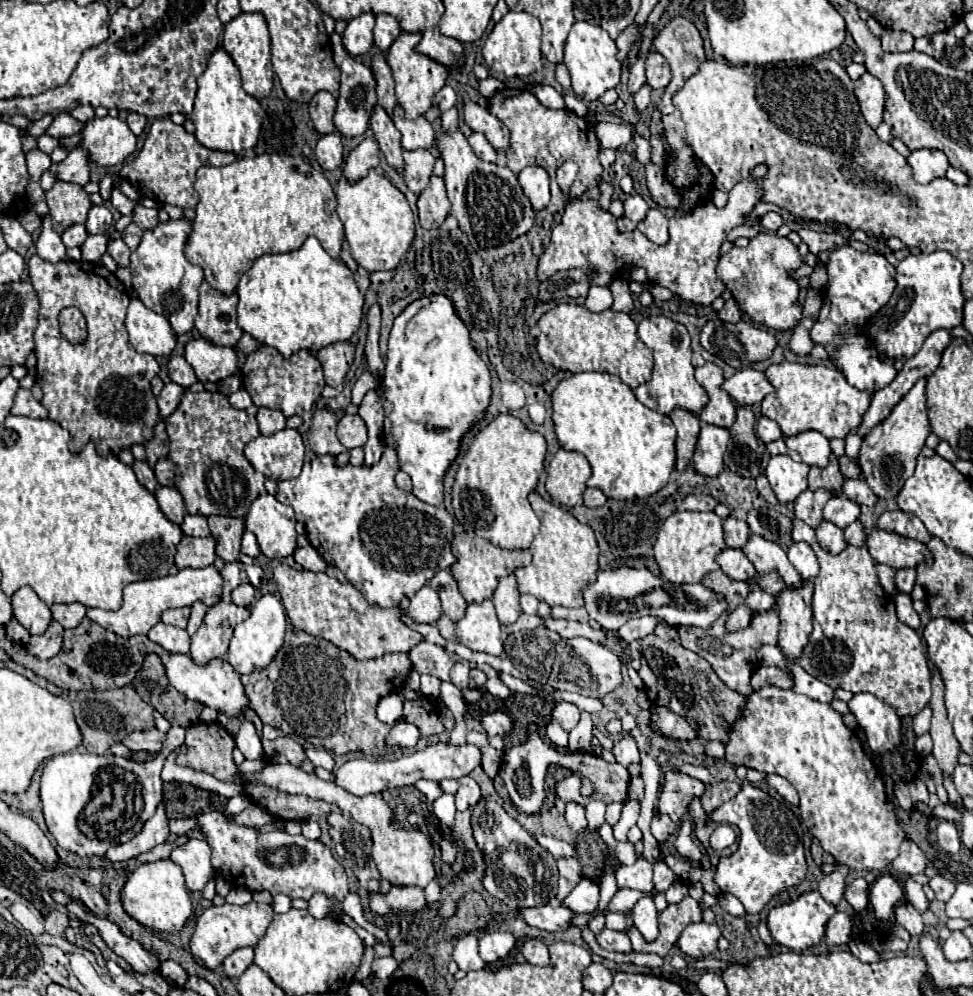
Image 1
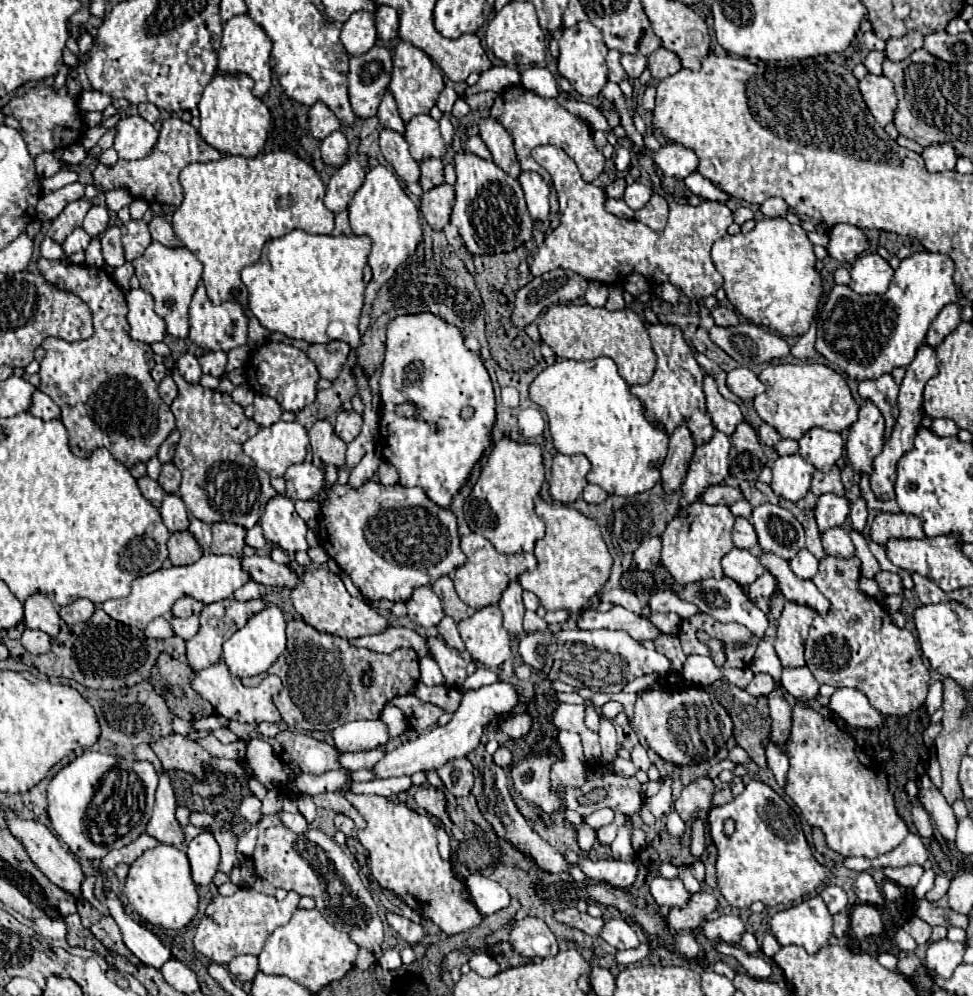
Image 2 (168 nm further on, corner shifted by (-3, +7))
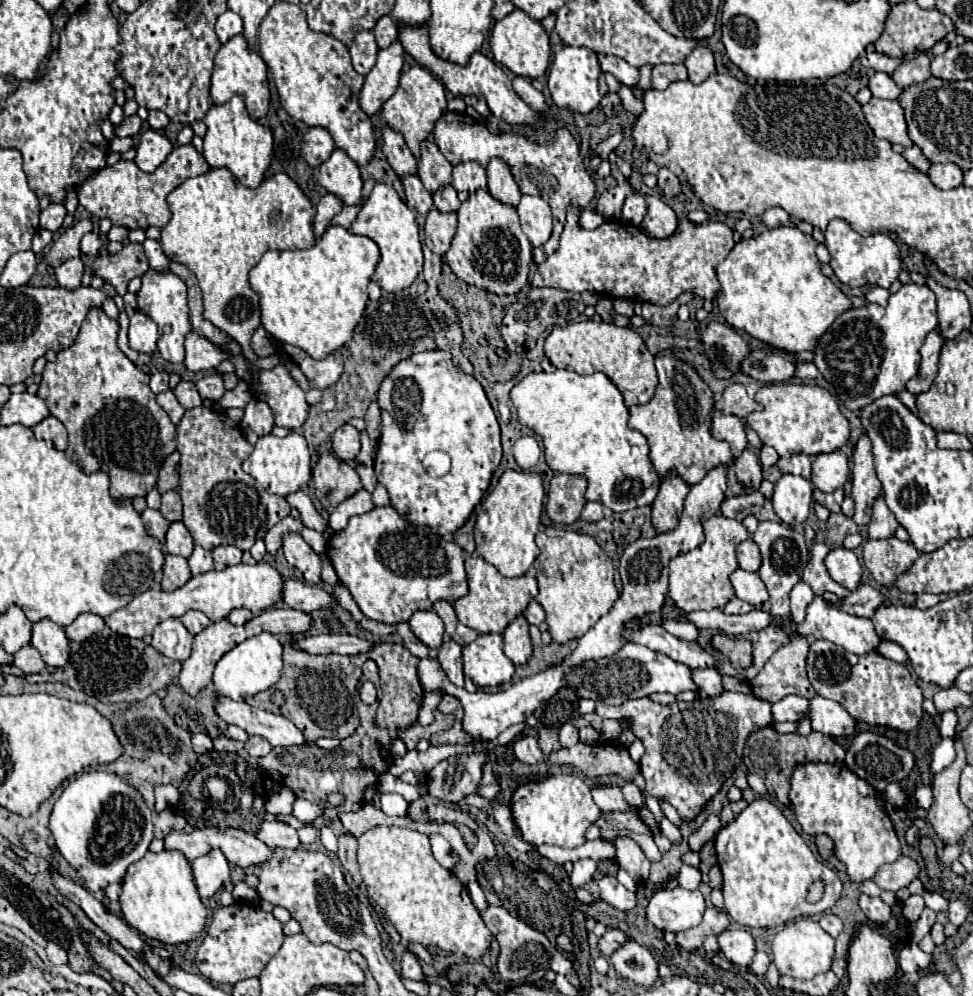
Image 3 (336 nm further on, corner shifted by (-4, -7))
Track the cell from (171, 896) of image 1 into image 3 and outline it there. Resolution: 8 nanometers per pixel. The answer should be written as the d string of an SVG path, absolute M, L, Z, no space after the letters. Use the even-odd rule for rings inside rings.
M162 850L158 854L146 852L140 862L134 862L122 880L120 906L122 906L122 916L124 916L128 926L132 926L134 930L138 930L140 934L144 934L148 938L164 942L164 944L190 942L190 940L198 938L198 934L202 932L202 928L206 924L206 908L204 908L204 904L196 892L190 862L178 850L170 850L170 852Z

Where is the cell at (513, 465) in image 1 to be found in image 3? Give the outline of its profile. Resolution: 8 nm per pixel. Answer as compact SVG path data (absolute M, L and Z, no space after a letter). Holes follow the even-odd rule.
M506 470L500 476L498 484L480 502L474 524L476 552L500 574L510 578L522 576L540 554L534 536L540 528L542 500L544 500L544 484L540 474L530 470Z

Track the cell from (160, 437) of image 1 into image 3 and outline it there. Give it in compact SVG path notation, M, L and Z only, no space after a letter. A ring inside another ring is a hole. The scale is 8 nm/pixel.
M172 452L164 460L160 474L158 474L158 490L160 492L166 492L166 490L172 490L178 486L178 460L180 460L178 452Z

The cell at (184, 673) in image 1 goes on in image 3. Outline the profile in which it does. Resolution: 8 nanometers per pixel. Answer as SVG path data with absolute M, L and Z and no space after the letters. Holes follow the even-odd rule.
M216 694L214 710L226 724L244 728L248 736L264 736L272 746L300 746L306 742L288 718L252 708L246 702L234 702L222 694Z

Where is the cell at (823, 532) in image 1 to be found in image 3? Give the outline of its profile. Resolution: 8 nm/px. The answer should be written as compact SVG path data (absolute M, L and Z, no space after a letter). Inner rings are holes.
M834 548L826 556L826 568L830 572L830 578L836 580L840 586L848 590L856 590L860 586L862 566L856 558L856 554L848 548Z

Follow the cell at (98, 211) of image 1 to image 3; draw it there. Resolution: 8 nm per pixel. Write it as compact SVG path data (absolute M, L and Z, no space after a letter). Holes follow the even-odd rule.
M88 232L88 234L84 234L82 244L80 244L82 254L86 254L86 256L96 256L100 248L102 248L102 238L100 238L98 232Z

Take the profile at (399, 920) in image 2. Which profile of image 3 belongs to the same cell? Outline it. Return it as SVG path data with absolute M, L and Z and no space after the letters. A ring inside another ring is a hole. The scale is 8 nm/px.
M404 952L404 956L402 956L402 976L410 978L410 980L424 980L422 966L420 966L420 960L416 958L416 954Z

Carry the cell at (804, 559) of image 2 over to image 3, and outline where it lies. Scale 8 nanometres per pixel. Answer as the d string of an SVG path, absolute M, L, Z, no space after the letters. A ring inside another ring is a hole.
M800 578L798 584L796 584L796 586L792 588L792 592L790 592L790 612L792 612L794 624L802 622L804 610L806 610L806 606L812 602L812 598L814 598L814 592L812 592L810 584Z

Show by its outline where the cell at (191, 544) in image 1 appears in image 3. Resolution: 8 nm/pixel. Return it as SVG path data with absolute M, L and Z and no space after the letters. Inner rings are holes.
M166 554L162 588L164 590L176 590L176 588L184 586L190 578L192 578L192 572L190 572L190 566L188 566L188 560L184 556Z

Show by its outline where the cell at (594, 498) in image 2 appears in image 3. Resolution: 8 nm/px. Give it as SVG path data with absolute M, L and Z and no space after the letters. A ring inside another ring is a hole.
M586 502L584 510L582 510L582 520L586 522L598 522L604 514L602 514L604 506L600 502Z

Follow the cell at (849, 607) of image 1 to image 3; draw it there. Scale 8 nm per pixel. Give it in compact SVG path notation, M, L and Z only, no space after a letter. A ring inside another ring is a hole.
M814 640L810 644L810 652L808 652L808 678L810 678L810 684L818 696L840 702L856 720L864 720L866 724L888 726L888 728L896 728L902 732L910 732L922 720L924 696L922 696L922 690L908 668L908 664L900 664L890 658L884 658L880 652L868 652L864 656L856 656L856 654L846 652L844 648L832 644L832 642Z

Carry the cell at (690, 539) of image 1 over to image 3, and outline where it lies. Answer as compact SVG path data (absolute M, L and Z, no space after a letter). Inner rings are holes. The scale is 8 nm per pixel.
M716 514L704 522L704 542L696 550L670 560L670 598L682 612L722 608L734 596L728 576L738 568L736 546L746 538L742 522Z

